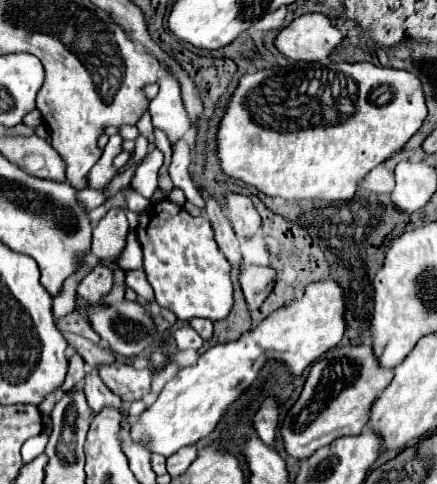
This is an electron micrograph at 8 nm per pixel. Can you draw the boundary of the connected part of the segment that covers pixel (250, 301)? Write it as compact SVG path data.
M243 266L239 272L239 284L249 310L257 310L269 296L275 284L275 270L265 266Z

